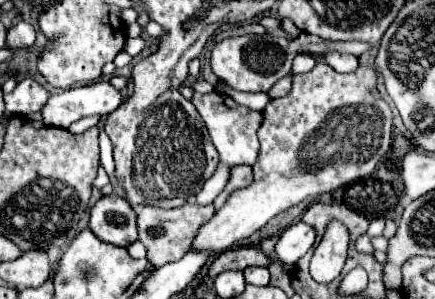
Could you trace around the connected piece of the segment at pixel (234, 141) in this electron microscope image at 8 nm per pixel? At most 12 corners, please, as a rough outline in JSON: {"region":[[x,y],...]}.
{"region":[[217,91],[195,93],[219,151],[217,171],[197,195],[209,205],[225,189],[231,167],[253,165],[263,111]]}

